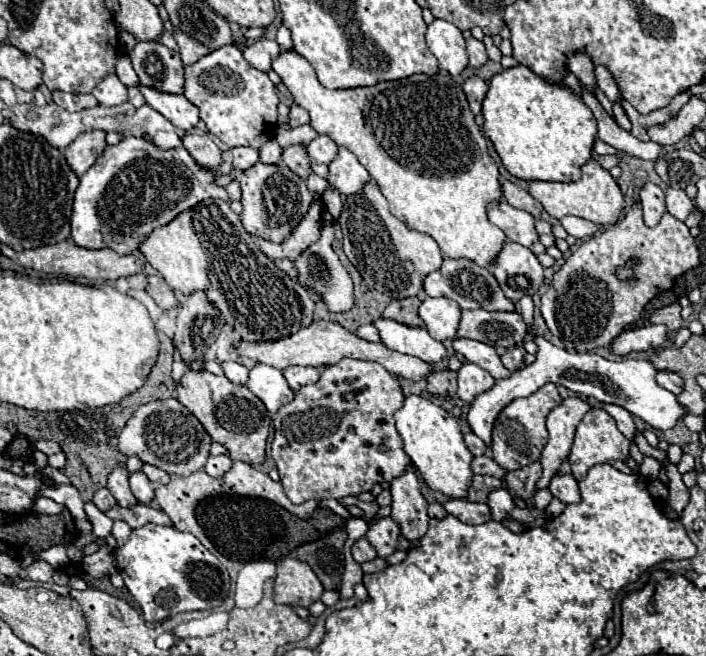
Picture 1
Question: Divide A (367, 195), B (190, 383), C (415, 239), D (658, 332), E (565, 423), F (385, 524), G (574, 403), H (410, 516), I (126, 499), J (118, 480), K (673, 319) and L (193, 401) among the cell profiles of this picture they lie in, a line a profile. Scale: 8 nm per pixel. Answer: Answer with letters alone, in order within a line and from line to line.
A C
B L
D
E G
F
H
I J
K

